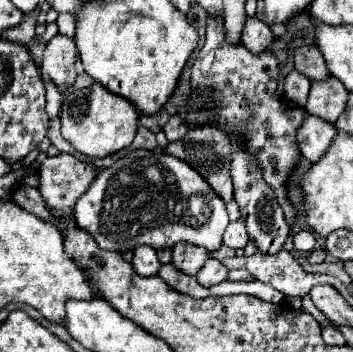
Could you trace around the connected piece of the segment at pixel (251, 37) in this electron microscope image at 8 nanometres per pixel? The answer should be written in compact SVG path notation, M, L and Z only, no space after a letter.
M248 16L244 22L240 40L242 40L242 44L248 44L250 52L262 52L262 50L270 48L274 36L262 20L258 20L256 16Z

